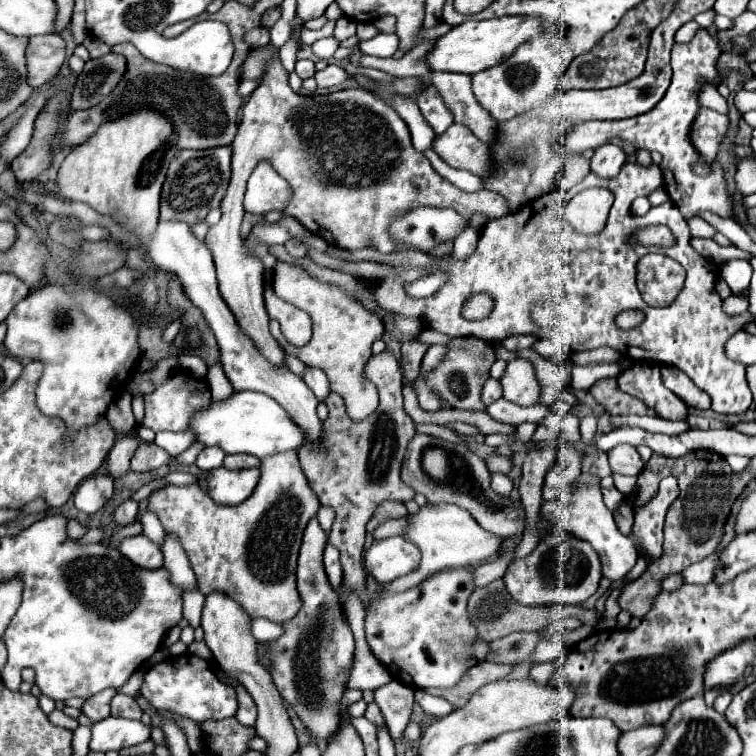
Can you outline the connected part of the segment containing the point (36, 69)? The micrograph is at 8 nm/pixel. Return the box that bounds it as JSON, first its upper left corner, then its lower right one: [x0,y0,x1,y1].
[27,35,65,87]

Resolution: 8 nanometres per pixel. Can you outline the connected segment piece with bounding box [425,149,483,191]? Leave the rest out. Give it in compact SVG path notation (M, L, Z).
M427 149L425 157L431 161L433 169L435 169L441 177L445 177L447 181L451 181L451 183L457 185L459 189L463 189L463 191L479 191L479 189L483 189L483 185L481 185L481 181L479 181L477 175L473 175L473 173L469 173L469 171L463 171L463 169L453 169L453 167L447 165L445 161L441 161L439 155L437 155L433 149Z

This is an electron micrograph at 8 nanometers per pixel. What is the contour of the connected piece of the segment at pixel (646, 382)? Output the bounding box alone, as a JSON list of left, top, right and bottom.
[617,363,687,419]

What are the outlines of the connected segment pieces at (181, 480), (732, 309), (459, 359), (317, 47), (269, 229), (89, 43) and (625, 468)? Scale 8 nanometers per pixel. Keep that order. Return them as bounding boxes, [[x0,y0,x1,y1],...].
[[165,471,197,485],[723,295,747,315],[427,337,495,411],[313,37,339,59],[251,225,291,245],[83,37,111,59],[609,445,645,477]]

